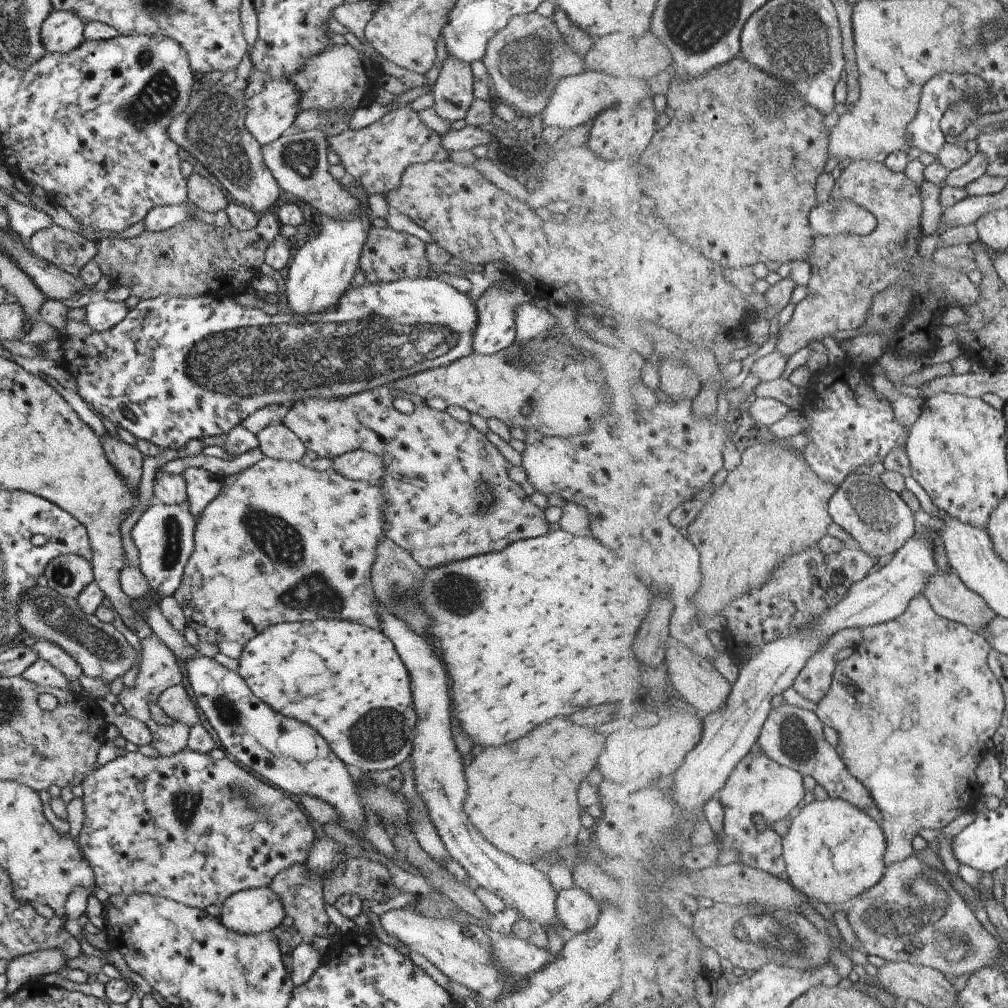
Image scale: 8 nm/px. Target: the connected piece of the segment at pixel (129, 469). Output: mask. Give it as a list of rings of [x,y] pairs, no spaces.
[[[109,433],[99,438],[105,458],[126,482],[130,491],[137,492],[139,477],[141,476],[142,454],[134,447]]]

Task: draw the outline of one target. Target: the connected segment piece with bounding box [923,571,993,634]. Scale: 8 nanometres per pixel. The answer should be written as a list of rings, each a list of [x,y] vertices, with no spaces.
[[[955,571],[933,575],[923,595],[941,616],[979,634],[983,634],[993,620],[989,616],[991,610],[985,598],[971,590]]]

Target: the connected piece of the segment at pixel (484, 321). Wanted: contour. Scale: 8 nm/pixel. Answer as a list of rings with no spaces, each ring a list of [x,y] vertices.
[[[517,282],[512,288],[497,288],[490,284],[475,302],[478,317],[474,335],[472,336],[472,352],[492,355],[513,345],[516,334],[514,323],[515,309],[520,304],[531,303],[532,299],[531,294],[525,292]]]

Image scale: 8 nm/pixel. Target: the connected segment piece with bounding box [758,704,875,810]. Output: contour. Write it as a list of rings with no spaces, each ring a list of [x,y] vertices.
[[[781,705],[772,709],[770,718],[765,721],[758,744],[763,752],[783,766],[797,769],[802,775],[811,776],[825,788],[832,799],[843,799],[867,810],[875,805],[872,793],[857,780],[847,768],[838,750],[825,738],[825,724],[816,711],[807,711],[793,705]]]

